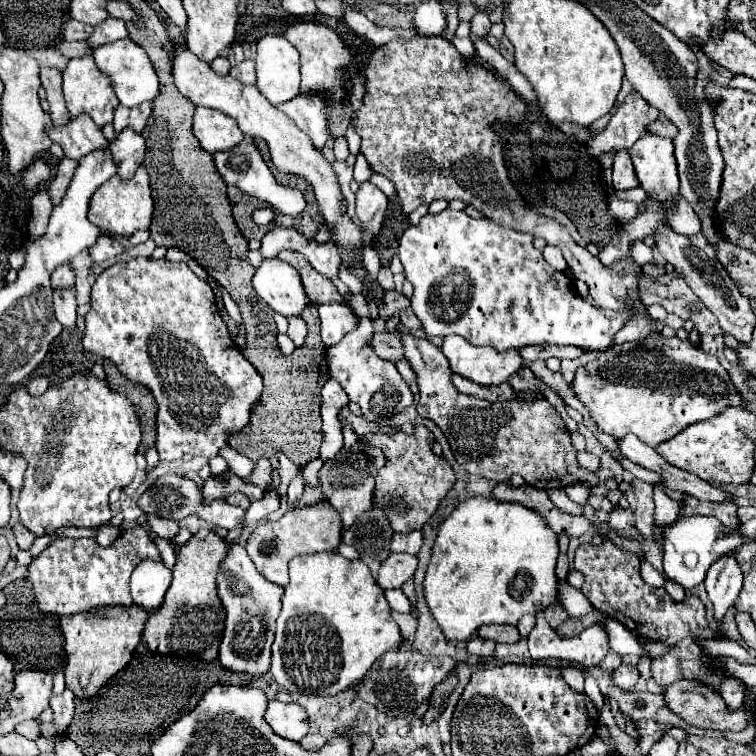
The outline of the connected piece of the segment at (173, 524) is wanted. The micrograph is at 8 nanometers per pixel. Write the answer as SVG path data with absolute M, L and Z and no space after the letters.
M147 517L147 525L149 525L151 531L155 531L163 539L171 539L179 531L177 521L163 519L163 517Z

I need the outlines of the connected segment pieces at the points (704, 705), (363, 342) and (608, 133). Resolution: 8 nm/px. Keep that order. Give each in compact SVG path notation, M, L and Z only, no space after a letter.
M677 681L673 685L669 685L665 689L665 705L679 717L683 719L687 725L699 727L699 729L717 729L717 731L741 731L747 725L749 713L745 709L741 711L729 711L723 697L719 693L715 693L713 689L699 685L697 681Z
M361 317L359 327L347 333L337 345L327 349L327 363L331 377L345 389L349 401L357 403L367 421L381 421L395 413L403 413L413 403L413 393L409 385L403 381L399 371L391 361L385 361L369 349L369 337L373 333L373 325L369 319Z
M629 93L625 103L619 105L615 115L611 117L607 129L601 135L593 137L587 143L587 149L593 157L599 157L609 149L629 149L643 135L647 125L657 117L659 111L653 109L645 99L641 99L639 93Z

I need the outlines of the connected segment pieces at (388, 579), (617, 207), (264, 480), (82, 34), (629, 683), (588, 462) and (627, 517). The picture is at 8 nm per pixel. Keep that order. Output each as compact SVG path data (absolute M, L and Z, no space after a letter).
M393 553L381 563L377 585L381 589L401 587L409 577L413 577L415 569L417 569L417 557L407 553Z
M610 193L609 195L609 215L613 217L613 219L617 219L617 221L621 221L621 223L629 223L631 219L635 219L637 217L637 207L639 205L635 205L635 203L629 203L629 201L621 201L621 199L617 199L613 197Z
M261 459L255 467L255 471L245 479L247 483L255 483L261 489L271 489L271 465L267 459Z
M67 21L65 25L65 33L63 39L65 41L85 41L89 35L93 33L93 27L87 23L79 23L79 21Z
M621 665L613 671L613 683L623 691L633 691L639 681L639 671L631 665Z
M581 451L581 453L577 455L577 461L579 461L579 465L581 465L583 469L587 469L587 471L595 471L595 469L599 467L599 459L597 459L597 455L587 453L587 451Z
M615 507L613 511L609 511L607 525L611 529L615 529L615 531L629 531L629 529L633 529L633 523L635 523L635 517L633 517L631 509Z

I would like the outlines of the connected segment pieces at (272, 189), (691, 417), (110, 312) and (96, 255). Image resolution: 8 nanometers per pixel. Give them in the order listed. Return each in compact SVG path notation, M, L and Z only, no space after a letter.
M245 137L237 147L233 147L231 151L223 151L223 153L215 153L215 167L219 171L219 175L227 181L227 185L235 185L241 191L245 191L247 195L253 195L261 201L267 201L275 211L281 211L283 215L291 215L297 217L303 209L305 209L305 199L303 193L291 187L283 187L275 181L271 169L267 167L267 163L263 161L263 157L259 155L257 147L253 145L251 137Z
M651 333L645 341L623 343L603 351L575 373L573 391L597 429L615 441L633 433L649 447L669 441L697 421L711 419L723 407L741 405L741 397L717 357L687 339L681 341L663 333Z
M149 257L115 263L97 279L89 303L91 309L85 315L83 347L95 357L115 363L125 379L149 387L159 405L157 451L161 461L175 461L183 455L213 459L229 445L229 437L249 425L251 411L263 391L261 375L233 343L217 311L211 285L199 279L185 263Z
M101 235L99 241L95 241L95 245L91 245L91 247L87 249L89 259L91 259L93 263L101 263L101 261L105 261L105 259L109 259L109 257L115 257L115 255L121 253L121 251L123 251L121 243L115 241L115 239L111 239L111 237L107 237L107 235Z

